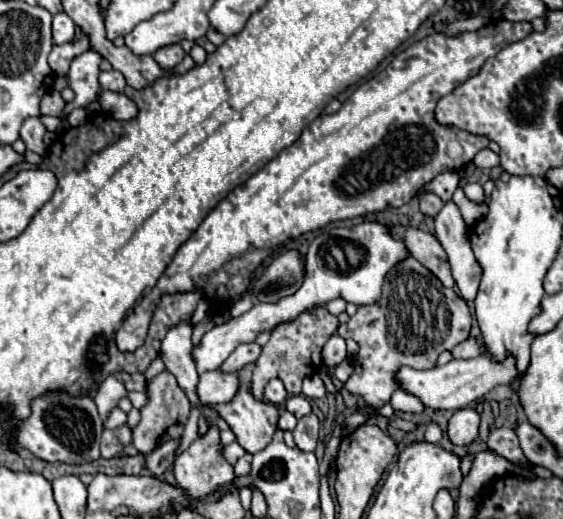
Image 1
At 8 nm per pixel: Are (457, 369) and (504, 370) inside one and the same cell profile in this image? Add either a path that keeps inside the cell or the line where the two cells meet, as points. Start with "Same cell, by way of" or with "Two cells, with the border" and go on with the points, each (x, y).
Same cell, by way of (481, 369)

